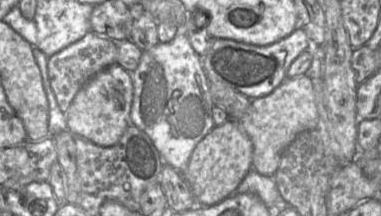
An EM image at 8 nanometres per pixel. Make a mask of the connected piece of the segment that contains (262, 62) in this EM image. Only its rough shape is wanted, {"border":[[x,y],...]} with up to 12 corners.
{"border":[[302,27],[270,45],[214,39],[208,81],[264,97],[307,50]]}

